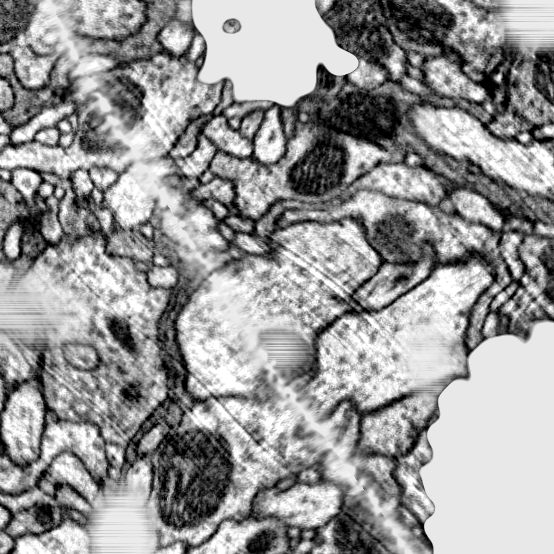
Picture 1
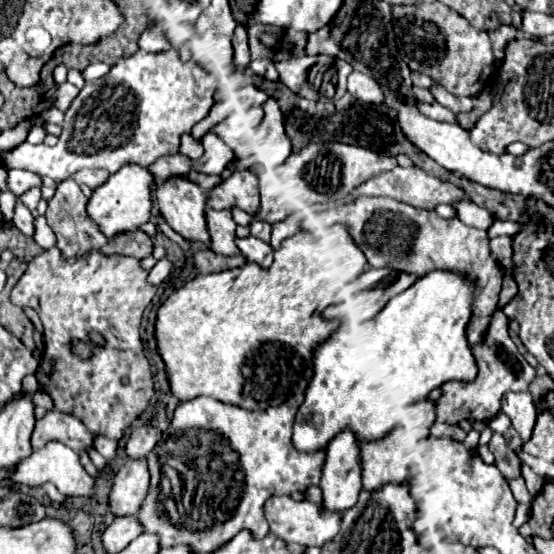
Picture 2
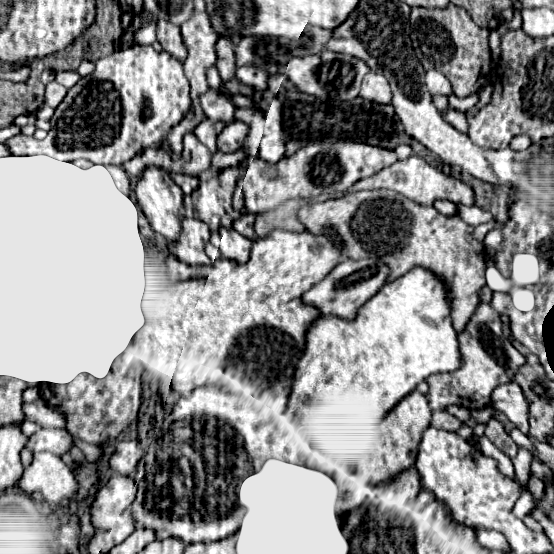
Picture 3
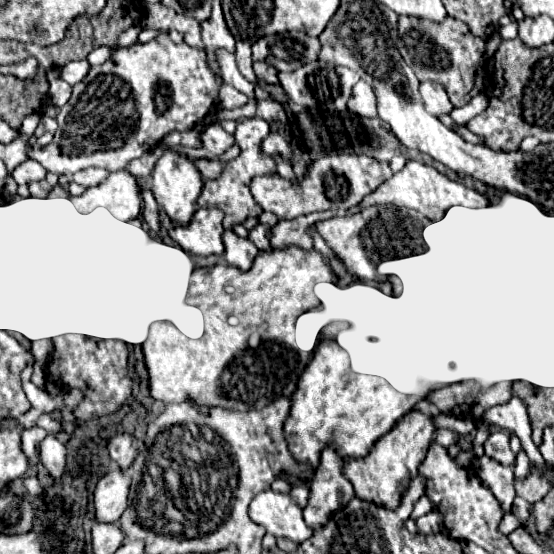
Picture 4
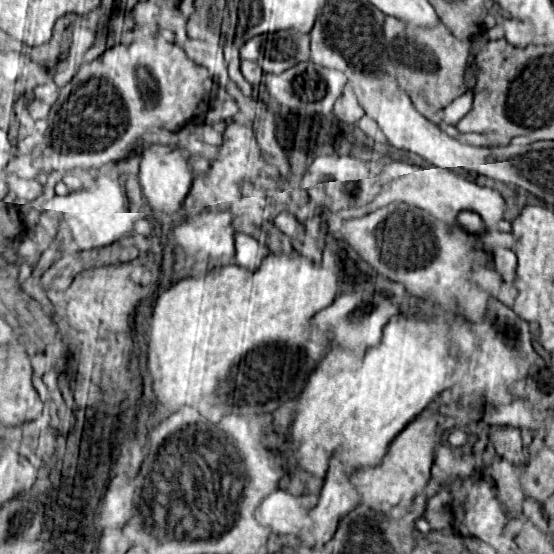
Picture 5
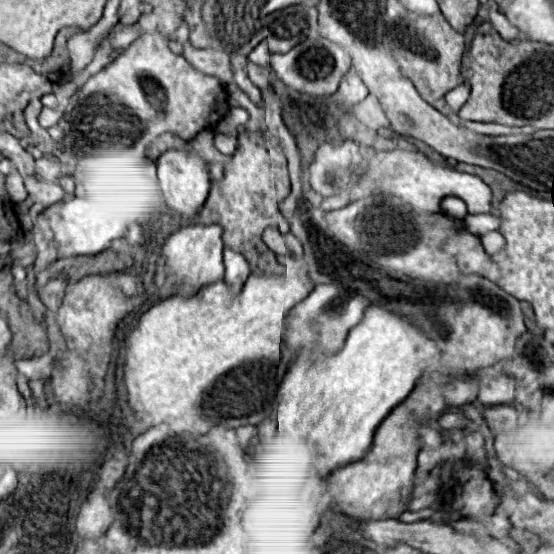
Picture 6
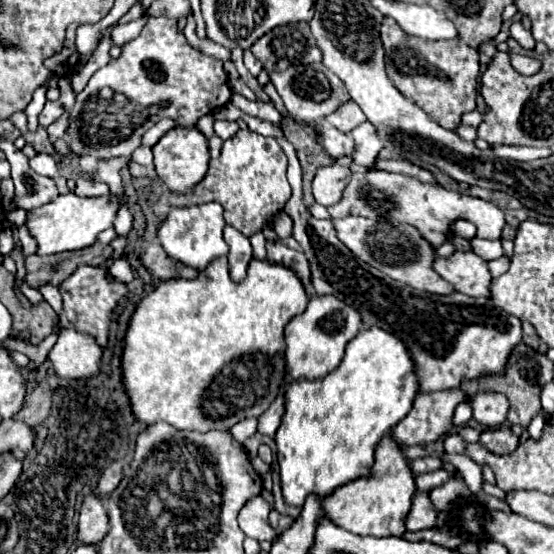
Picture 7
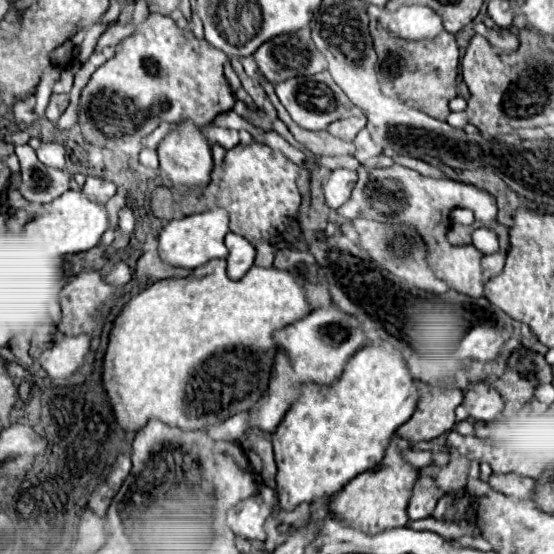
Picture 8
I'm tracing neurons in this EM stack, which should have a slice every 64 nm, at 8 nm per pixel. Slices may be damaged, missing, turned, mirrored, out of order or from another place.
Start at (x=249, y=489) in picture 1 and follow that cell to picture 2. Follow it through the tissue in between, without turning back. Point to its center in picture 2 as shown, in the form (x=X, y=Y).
(x=246, y=456)

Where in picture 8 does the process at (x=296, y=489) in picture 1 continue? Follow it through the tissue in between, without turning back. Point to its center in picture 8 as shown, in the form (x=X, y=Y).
(x=246, y=520)

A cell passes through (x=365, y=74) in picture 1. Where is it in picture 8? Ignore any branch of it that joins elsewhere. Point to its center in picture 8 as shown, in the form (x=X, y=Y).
(x=347, y=130)

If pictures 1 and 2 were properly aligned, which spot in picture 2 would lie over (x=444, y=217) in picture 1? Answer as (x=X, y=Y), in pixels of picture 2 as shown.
(x=436, y=219)

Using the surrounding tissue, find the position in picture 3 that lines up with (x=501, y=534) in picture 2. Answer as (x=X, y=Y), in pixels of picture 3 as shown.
(x=509, y=520)

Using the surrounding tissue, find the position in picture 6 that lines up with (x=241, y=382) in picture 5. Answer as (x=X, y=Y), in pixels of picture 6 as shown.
(x=227, y=396)

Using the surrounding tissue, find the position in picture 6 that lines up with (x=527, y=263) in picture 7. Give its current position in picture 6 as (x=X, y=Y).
(x=520, y=238)

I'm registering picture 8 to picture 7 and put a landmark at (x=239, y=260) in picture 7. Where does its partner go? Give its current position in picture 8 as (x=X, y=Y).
(x=240, y=262)

